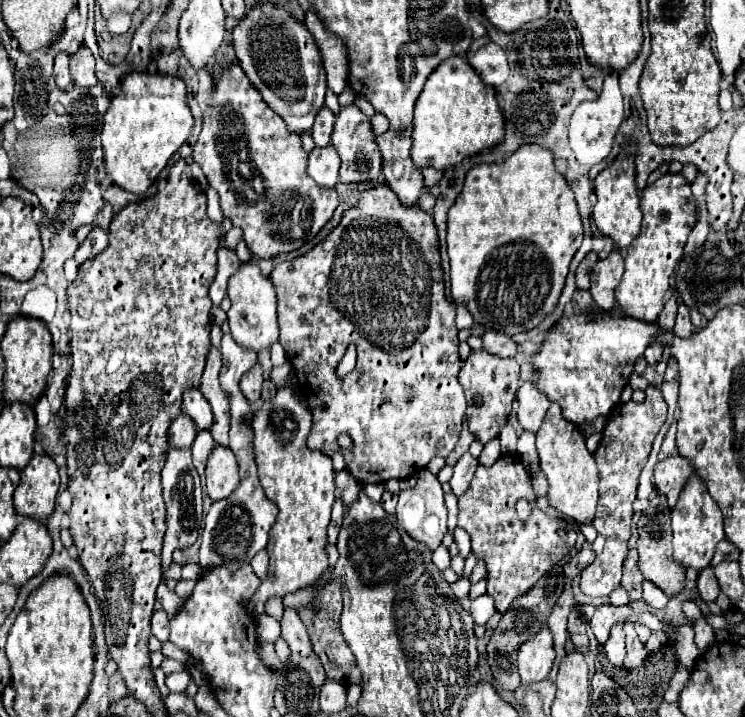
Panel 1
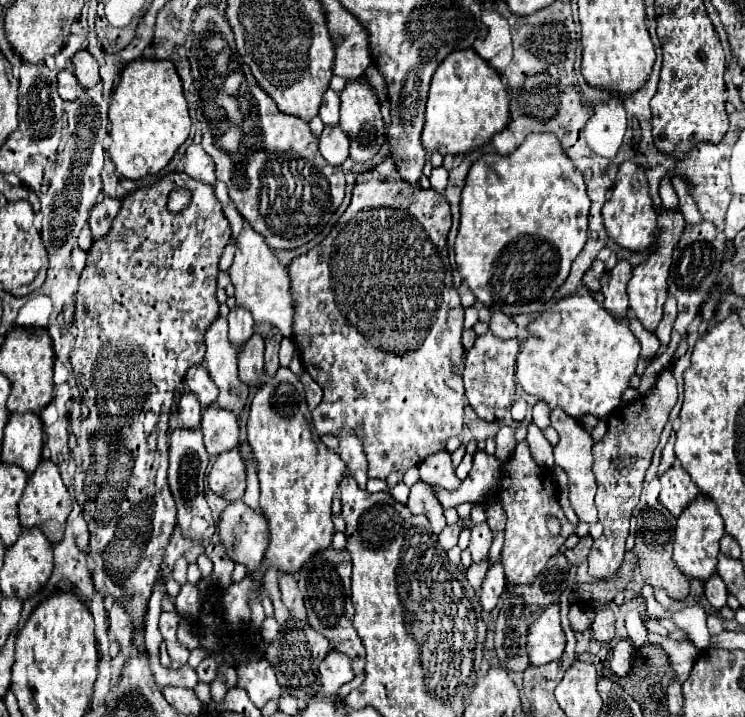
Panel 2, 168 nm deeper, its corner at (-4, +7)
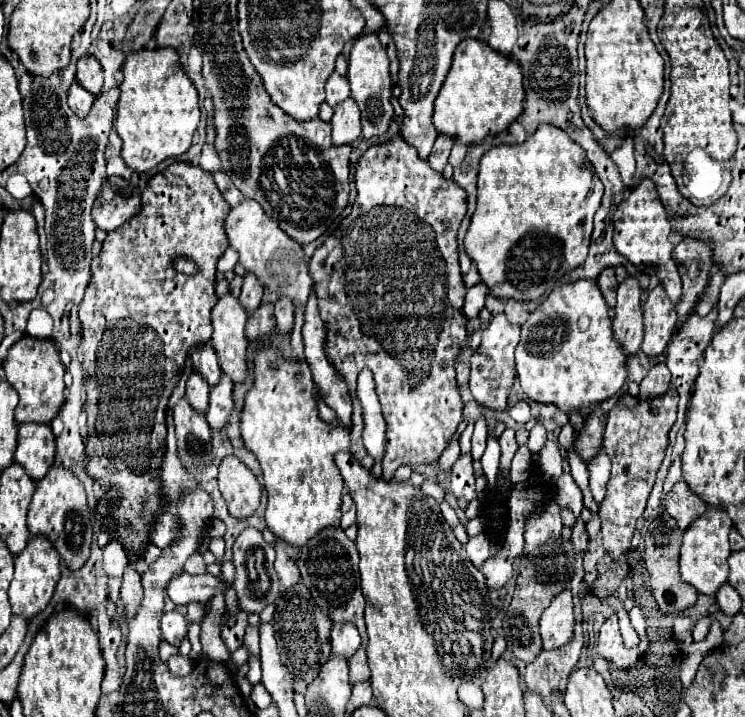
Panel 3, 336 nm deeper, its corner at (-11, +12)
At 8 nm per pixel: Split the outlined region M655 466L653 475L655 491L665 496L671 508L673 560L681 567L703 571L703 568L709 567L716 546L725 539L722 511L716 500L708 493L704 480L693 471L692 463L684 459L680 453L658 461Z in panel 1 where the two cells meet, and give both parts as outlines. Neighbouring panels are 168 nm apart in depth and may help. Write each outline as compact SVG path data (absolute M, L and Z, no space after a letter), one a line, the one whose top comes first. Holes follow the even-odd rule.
M675 453L658 461L655 466L653 475L655 491L665 496L667 504L672 509L676 506L680 491L683 491L684 485L693 472L692 463L684 459L680 453Z
M696 471L689 476L683 491L680 491L676 506L671 509L671 530L673 534L673 560L681 567L692 567L695 571L703 571L709 567L716 546L725 539L722 511L716 500L708 493L704 480Z

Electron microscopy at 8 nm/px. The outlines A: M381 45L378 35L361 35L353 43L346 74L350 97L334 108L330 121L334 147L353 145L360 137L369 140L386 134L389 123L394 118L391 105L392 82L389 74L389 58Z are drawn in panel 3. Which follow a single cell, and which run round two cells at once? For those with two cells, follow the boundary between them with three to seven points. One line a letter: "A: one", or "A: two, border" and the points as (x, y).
A: two, border (349, 98), (359, 108), (362, 136)

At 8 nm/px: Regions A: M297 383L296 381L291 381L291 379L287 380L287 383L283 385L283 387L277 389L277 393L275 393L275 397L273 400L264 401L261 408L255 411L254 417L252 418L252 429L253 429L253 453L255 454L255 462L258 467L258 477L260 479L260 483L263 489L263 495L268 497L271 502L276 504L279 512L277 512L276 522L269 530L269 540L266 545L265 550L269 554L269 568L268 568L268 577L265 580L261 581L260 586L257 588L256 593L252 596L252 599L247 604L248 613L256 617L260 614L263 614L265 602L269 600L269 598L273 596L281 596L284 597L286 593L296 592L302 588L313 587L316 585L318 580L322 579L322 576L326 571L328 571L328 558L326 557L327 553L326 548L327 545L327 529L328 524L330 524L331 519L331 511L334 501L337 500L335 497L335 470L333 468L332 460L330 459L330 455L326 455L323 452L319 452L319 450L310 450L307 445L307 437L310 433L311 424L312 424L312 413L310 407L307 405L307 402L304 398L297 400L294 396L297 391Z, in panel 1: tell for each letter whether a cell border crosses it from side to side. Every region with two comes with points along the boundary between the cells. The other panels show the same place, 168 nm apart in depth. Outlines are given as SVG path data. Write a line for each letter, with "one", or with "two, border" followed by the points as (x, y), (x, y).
A: one

